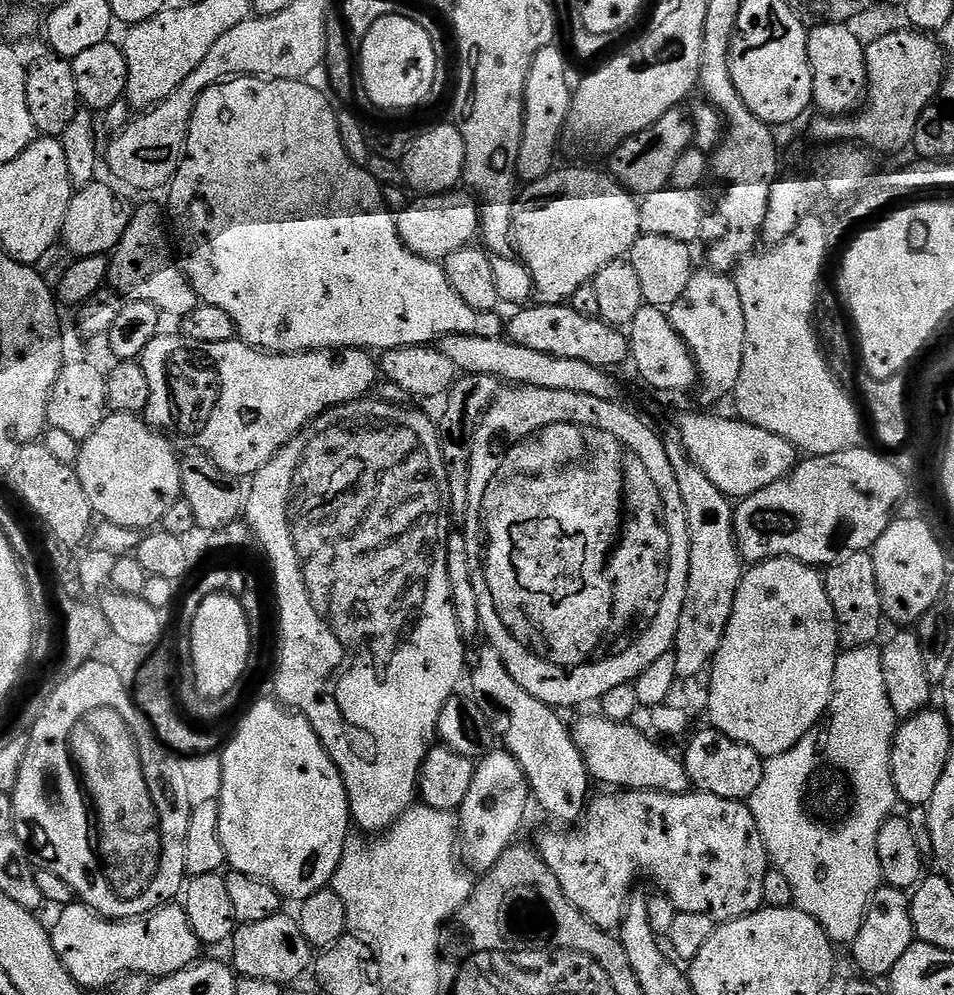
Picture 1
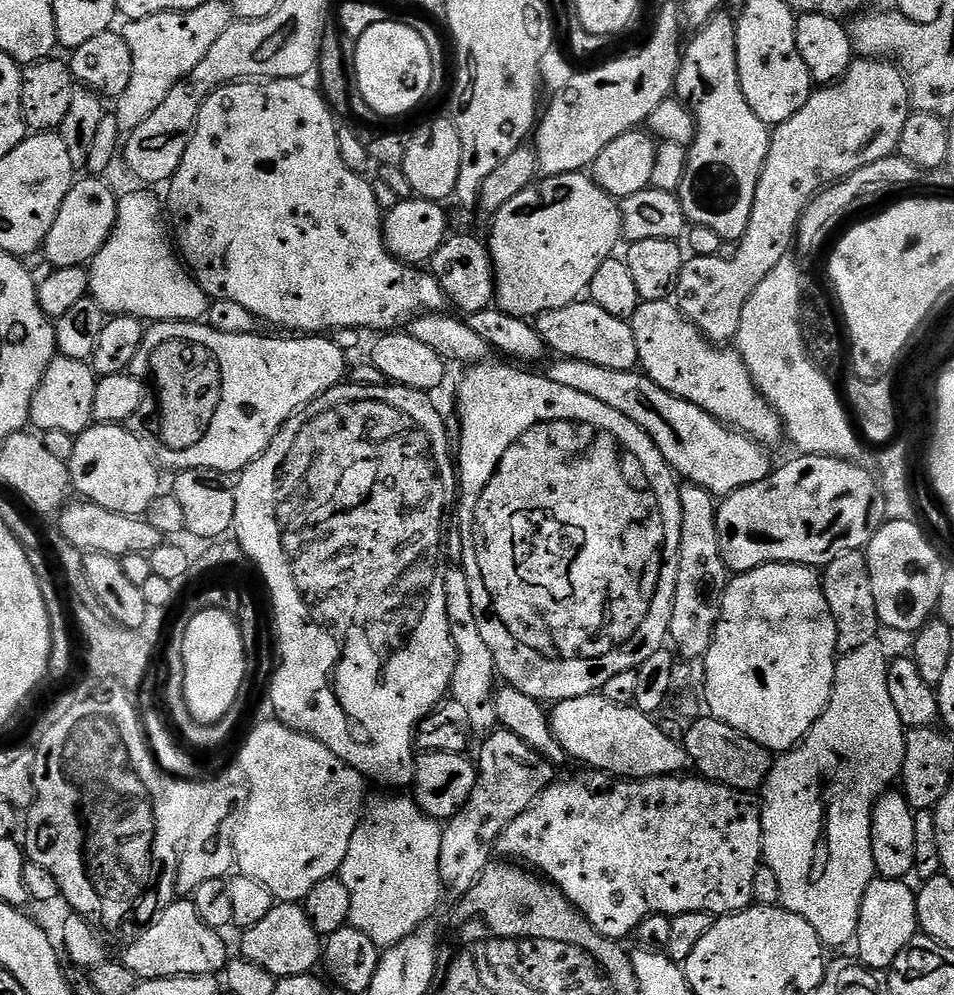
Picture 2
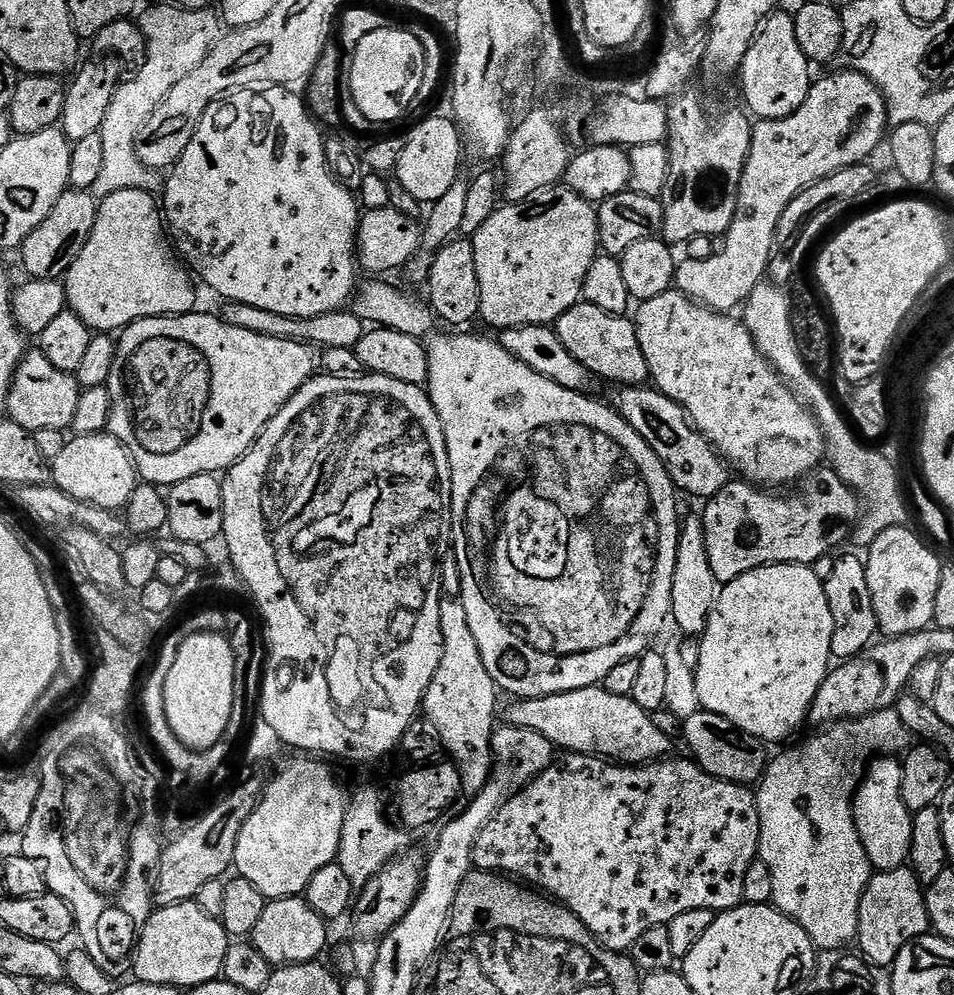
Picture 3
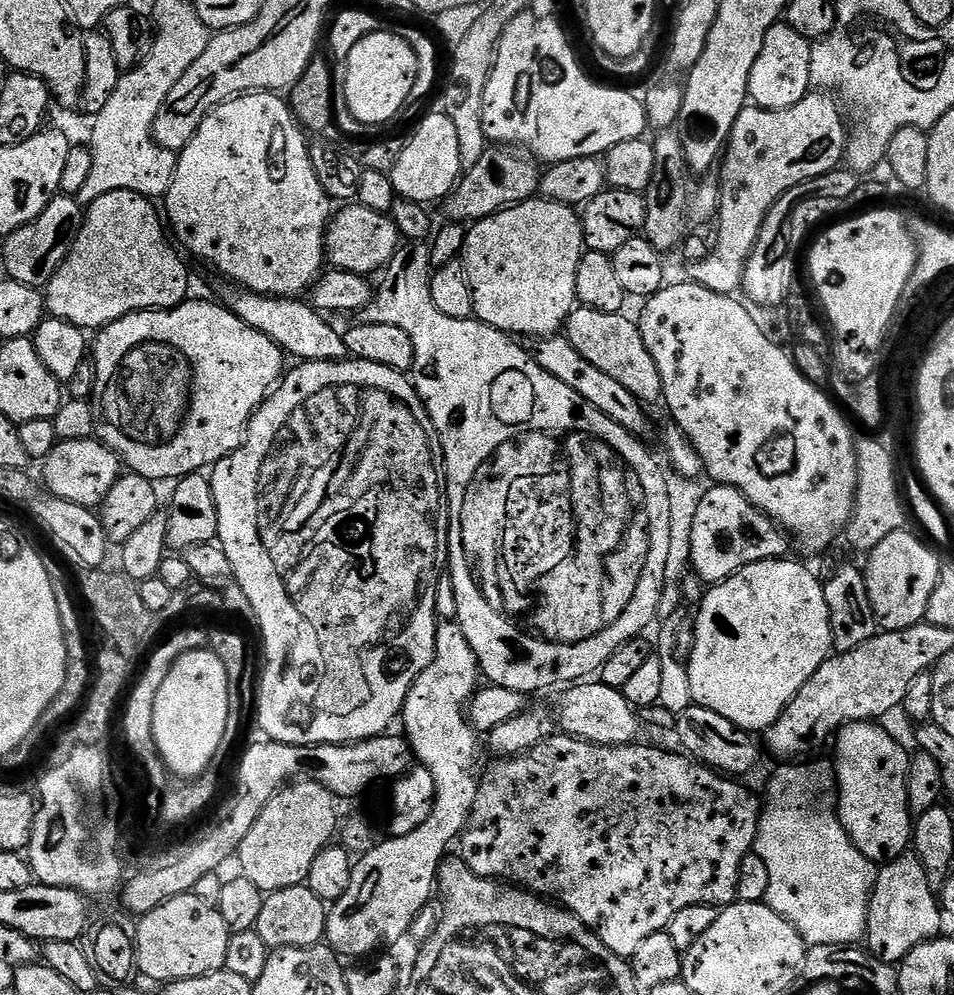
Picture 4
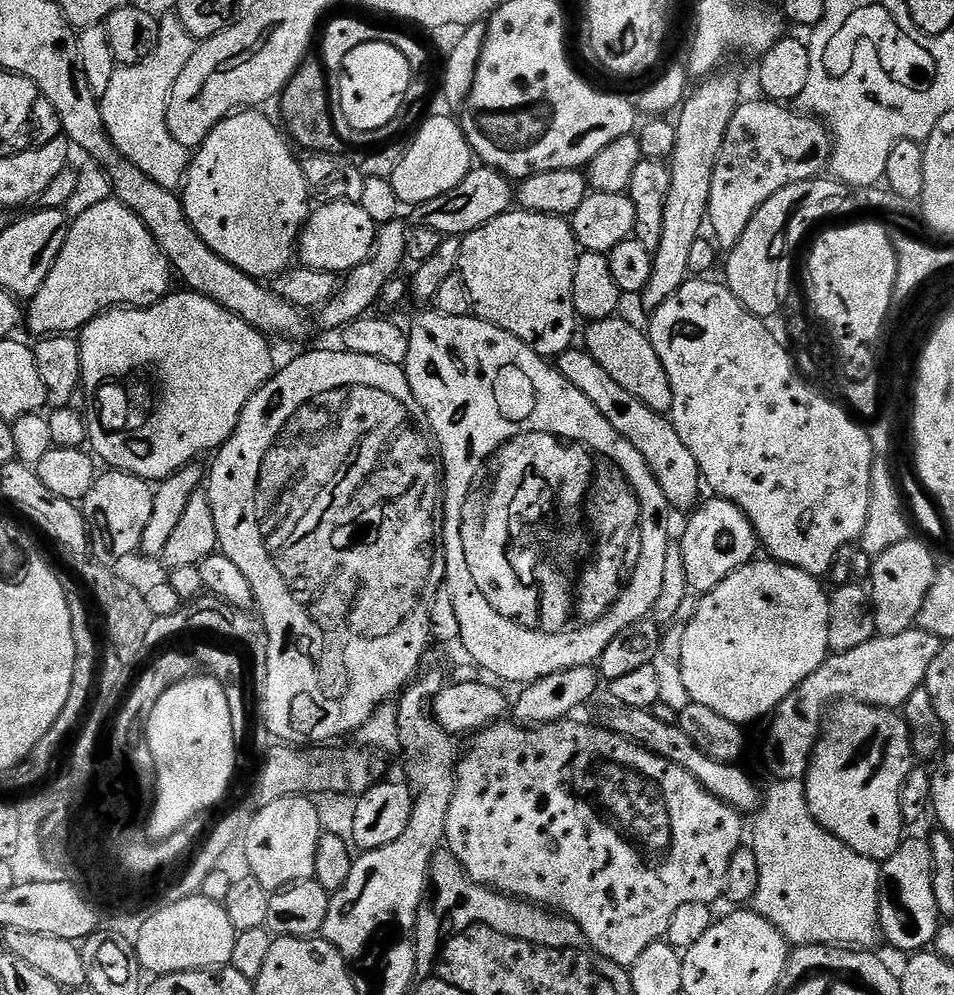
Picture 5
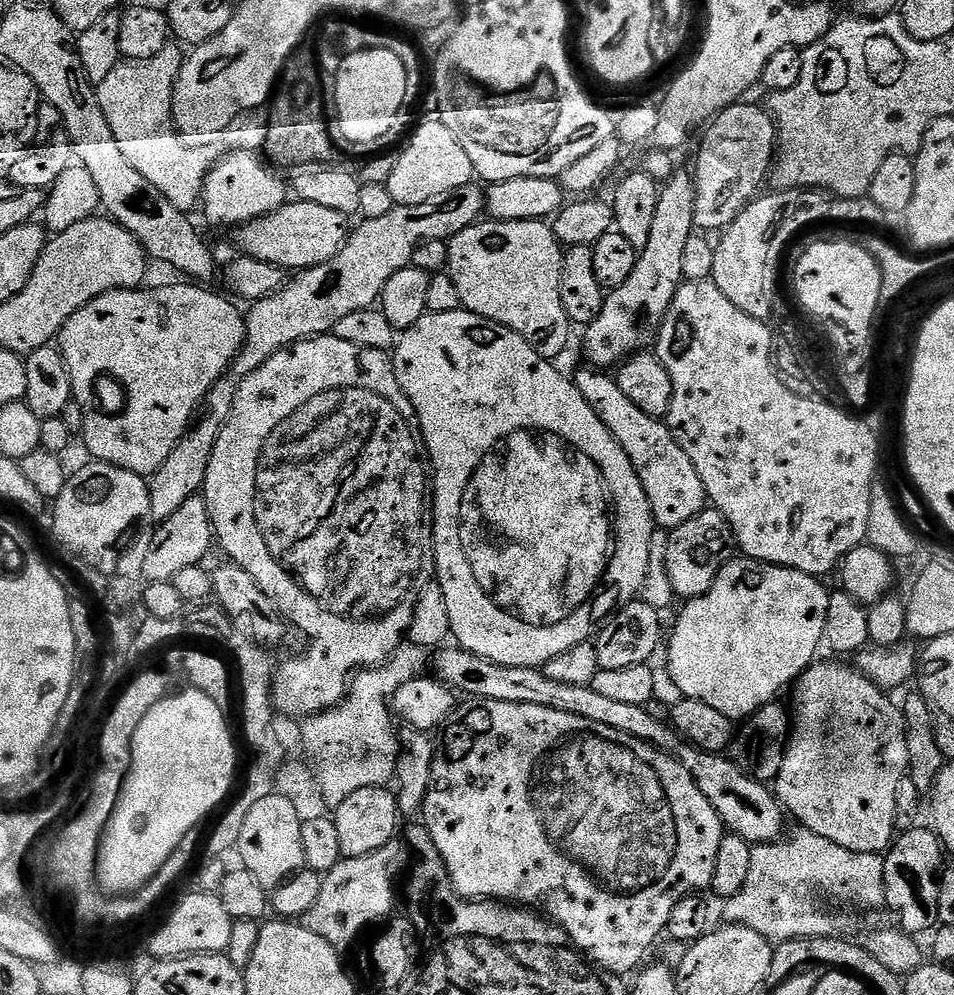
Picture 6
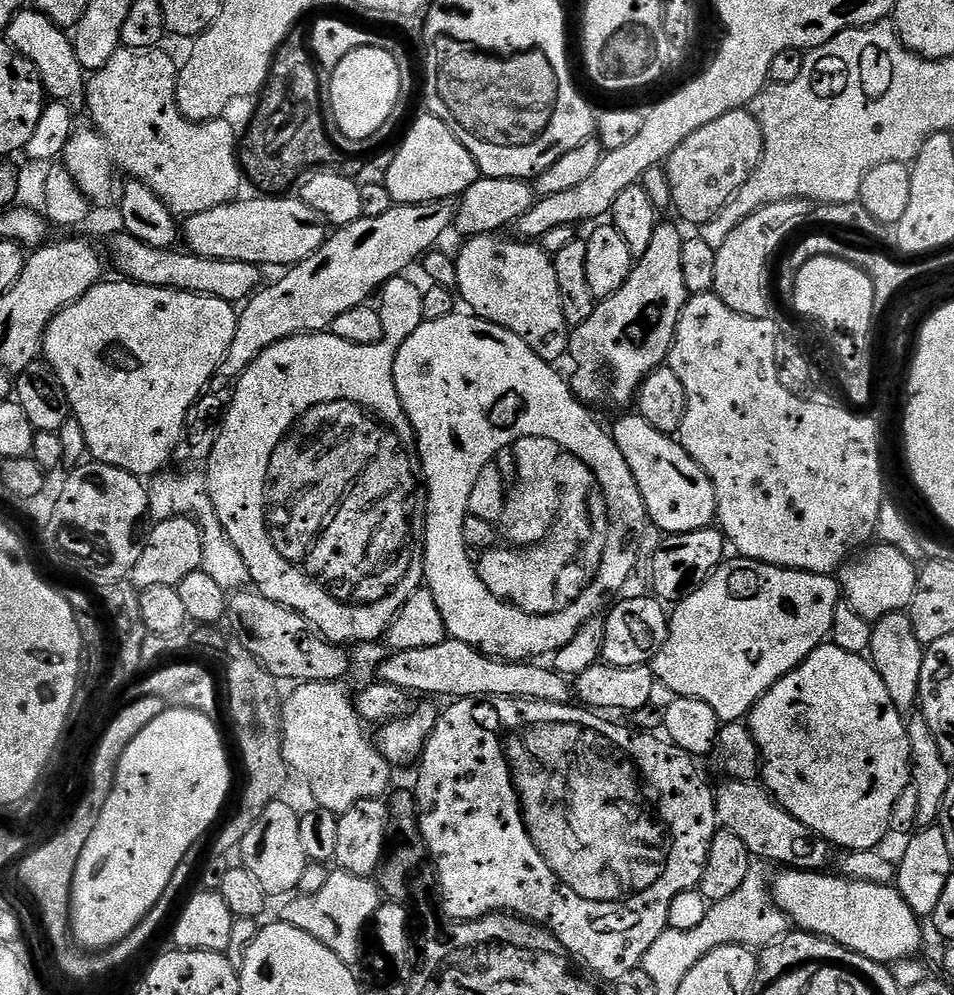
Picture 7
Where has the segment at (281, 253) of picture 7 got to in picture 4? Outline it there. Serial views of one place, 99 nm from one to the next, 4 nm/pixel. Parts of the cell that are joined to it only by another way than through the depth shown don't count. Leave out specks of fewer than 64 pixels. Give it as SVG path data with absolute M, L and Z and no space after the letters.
M359 202L349 203L335 213L324 237L326 260L333 269L341 268L359 276L379 273L388 267L396 249L401 247L402 237L391 215L375 212Z

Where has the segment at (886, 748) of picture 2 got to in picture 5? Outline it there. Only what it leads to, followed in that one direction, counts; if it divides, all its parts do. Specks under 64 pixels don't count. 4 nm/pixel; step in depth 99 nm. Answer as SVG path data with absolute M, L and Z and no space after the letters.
M776 780L772 782L769 788L762 796L762 803L755 813L756 821L750 824L750 847L754 850L754 858L758 858L758 870L760 877L758 878L758 890L754 894L751 907L762 918L766 918L766 922L770 922L781 934L789 945L799 946L801 944L839 944L846 948L854 948L857 950L872 950L879 945L882 940L880 931L880 864L875 860L860 856L858 850L850 850L850 846L846 846L846 842L842 842L834 834L827 832L814 818L814 814L810 814L810 806L806 798L806 790L804 789L804 780Z

